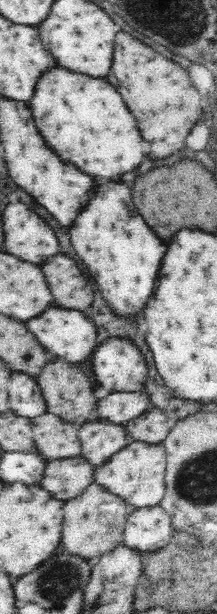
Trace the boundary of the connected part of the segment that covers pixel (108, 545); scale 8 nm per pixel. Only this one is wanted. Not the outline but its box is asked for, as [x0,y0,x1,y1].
[62,484,130,562]

